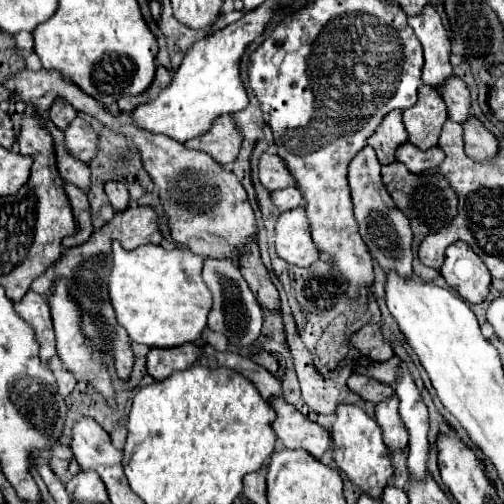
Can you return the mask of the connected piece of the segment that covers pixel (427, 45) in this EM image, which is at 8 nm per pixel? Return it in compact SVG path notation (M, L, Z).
M426 5L418 15L408 17L408 25L414 29L424 49L422 81L432 87L440 87L442 79L452 75L450 67L450 39L442 27L440 15L432 5Z

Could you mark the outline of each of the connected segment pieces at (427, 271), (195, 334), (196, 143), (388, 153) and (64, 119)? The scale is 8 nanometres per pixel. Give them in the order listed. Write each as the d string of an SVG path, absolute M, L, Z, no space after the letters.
M414 259L414 275L416 277L420 277L420 279L426 279L426 281L432 281L434 279L434 275L436 275L436 271L434 269L430 269L430 267L426 267L426 265L422 265L418 259Z
M118 241L112 243L112 253L114 263L108 275L110 303L130 341L170 349L202 337L210 311L210 291L200 277L202 257L184 247L166 251L162 245L142 245L126 251Z
M220 115L212 123L208 133L190 139L184 145L188 149L198 149L198 151L208 153L220 165L228 165L236 159L236 155L240 151L240 143L242 143L242 135L234 127L232 117L230 115Z
M396 109L390 115L386 115L378 133L374 133L368 139L368 145L374 147L380 165L388 165L388 163L396 161L396 149L402 143L406 143L406 139L408 139L408 135L402 125L402 111Z
M56 99L56 101L52 103L48 115L50 115L50 121L52 121L58 129L64 129L66 123L70 123L70 121L76 117L76 109L74 109L70 103L66 103L64 99Z

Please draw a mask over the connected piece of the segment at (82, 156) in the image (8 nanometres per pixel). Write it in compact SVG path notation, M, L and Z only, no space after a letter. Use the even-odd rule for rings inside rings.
M82 117L74 119L66 129L64 129L64 143L70 155L74 155L80 161L90 161L96 151L96 133L92 131L90 123L84 121Z

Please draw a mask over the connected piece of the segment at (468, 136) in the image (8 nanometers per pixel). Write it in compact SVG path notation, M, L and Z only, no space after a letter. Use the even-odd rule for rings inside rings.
M470 115L462 123L462 127L464 127L464 149L466 149L466 155L470 155L472 159L482 161L482 159L498 153L496 137L474 115Z

